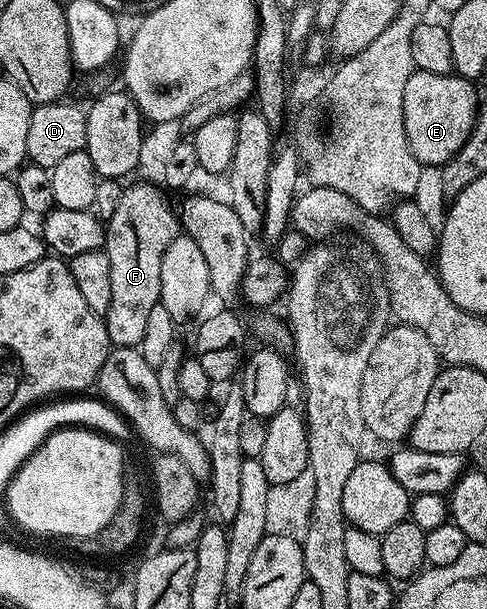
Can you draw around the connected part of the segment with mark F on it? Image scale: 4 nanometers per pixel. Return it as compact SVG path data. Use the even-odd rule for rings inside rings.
M138 182L135 186L127 185L120 196L120 205L116 212L105 223L108 265L112 279L112 300L108 303L108 312L104 316L108 340L111 347L128 346L141 347L144 332L148 328L148 315L152 308L160 304L160 260L164 256L164 248L172 244L172 240L180 233L180 218L172 207L166 203L166 198L154 186L145 186Z

